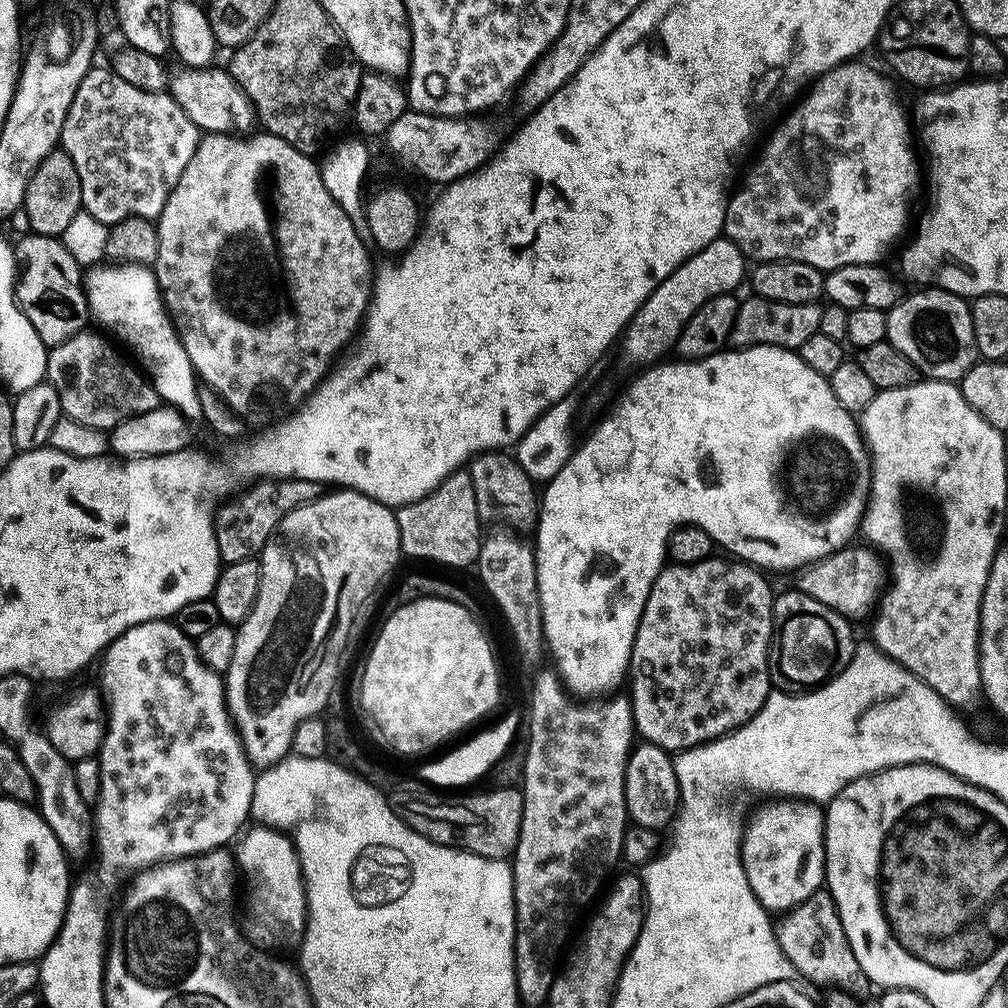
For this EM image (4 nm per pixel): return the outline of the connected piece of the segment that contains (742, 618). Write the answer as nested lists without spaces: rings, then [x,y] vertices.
[[[713,554],[707,560],[699,560],[693,564],[669,563],[660,569],[656,580],[652,583],[652,589],[648,595],[646,606],[642,610],[640,625],[634,638],[632,647],[632,663],[630,665],[630,680],[632,676],[632,722],[637,733],[640,732],[649,744],[657,744],[658,747],[676,754],[681,750],[694,748],[713,740],[719,740],[721,736],[735,732],[736,729],[747,724],[756,712],[766,702],[769,692],[773,691],[772,676],[768,673],[768,650],[772,646],[772,601],[774,591],[768,585],[768,580],[761,569],[745,564],[742,560],[725,558],[723,555]]]

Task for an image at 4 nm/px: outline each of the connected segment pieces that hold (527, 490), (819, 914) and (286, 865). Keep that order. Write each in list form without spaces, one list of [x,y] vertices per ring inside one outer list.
[[[504,450],[482,452],[471,461],[470,471],[474,498],[478,502],[478,514],[485,525],[505,524],[505,529],[531,529],[538,520],[538,488],[537,485],[522,470],[515,455]]]
[[[815,892],[796,907],[787,909],[779,920],[775,925],[776,941],[801,977],[844,994],[856,994],[852,992],[869,987],[870,982],[864,977],[862,966],[858,966],[858,958],[854,958],[854,950],[850,950],[850,942],[831,892]]]
[[[263,826],[249,827],[243,836],[239,841],[240,853],[237,851],[234,859],[243,879],[248,879],[248,916],[256,927],[255,939],[265,940],[260,941],[265,945],[299,945],[306,927],[306,893],[295,844],[283,833]]]

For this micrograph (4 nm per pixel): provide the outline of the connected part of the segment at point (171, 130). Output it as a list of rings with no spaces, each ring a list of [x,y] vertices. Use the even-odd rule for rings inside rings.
[[[93,66],[86,78],[82,78],[74,94],[74,102],[70,102],[60,144],[62,151],[74,162],[74,170],[78,170],[83,211],[98,218],[98,222],[111,226],[131,216],[141,216],[150,221],[159,217],[182,170],[186,170],[190,158],[194,158],[201,135],[201,129],[167,91],[151,92],[130,86],[130,82],[126,82],[126,78],[118,78],[111,67]]]

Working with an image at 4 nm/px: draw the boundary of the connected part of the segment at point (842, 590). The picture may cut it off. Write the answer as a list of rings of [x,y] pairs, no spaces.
[[[845,546],[834,555],[801,571],[799,591],[830,606],[839,616],[848,617],[849,621],[857,622],[856,620],[862,619],[872,607],[872,611],[877,607],[886,584],[886,568],[885,565],[884,568],[880,565],[881,553],[871,547],[863,547],[852,549],[852,546]]]

